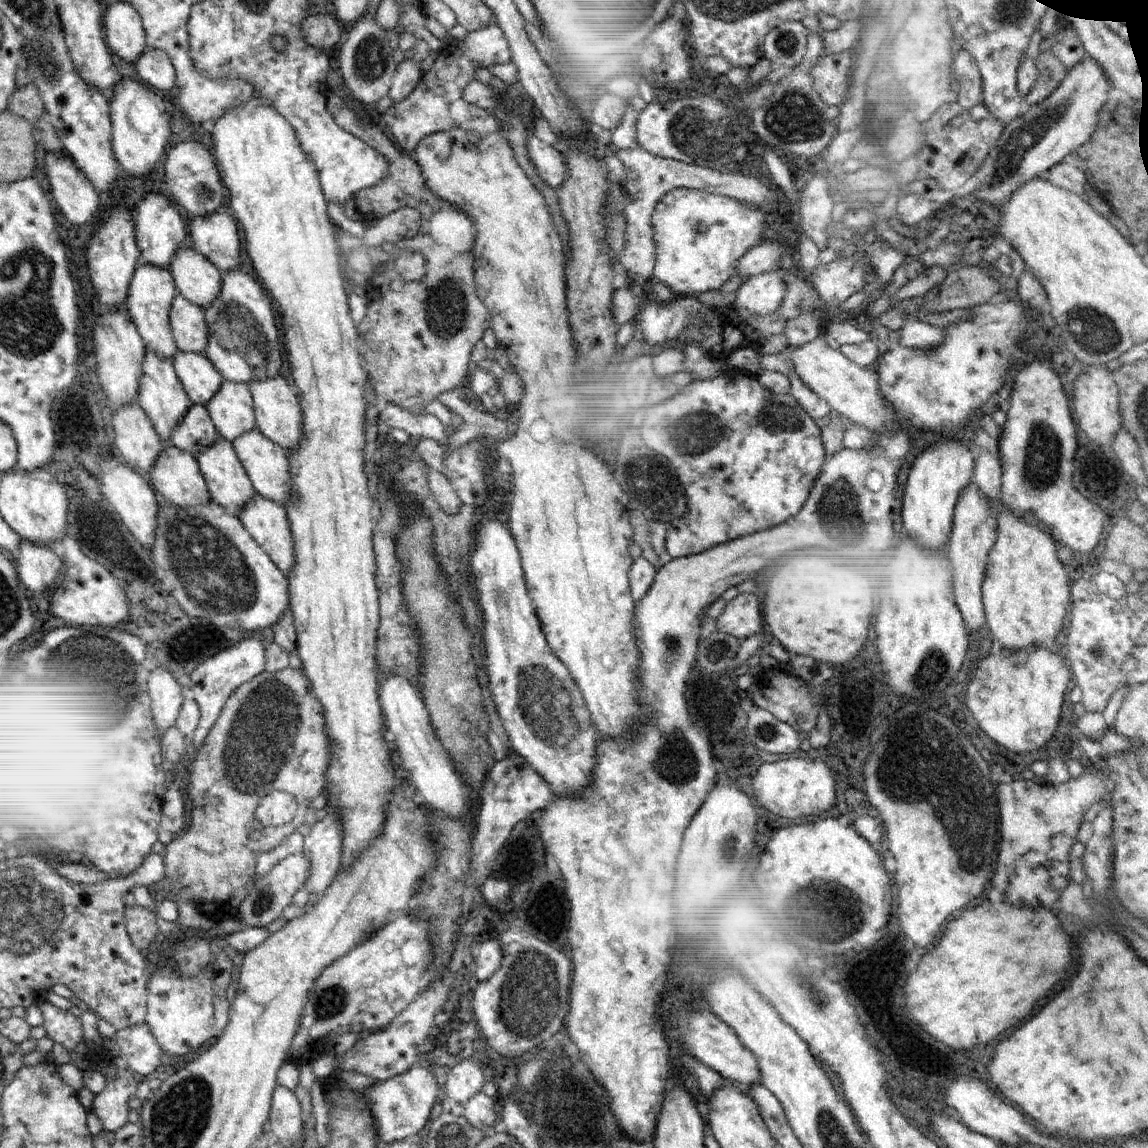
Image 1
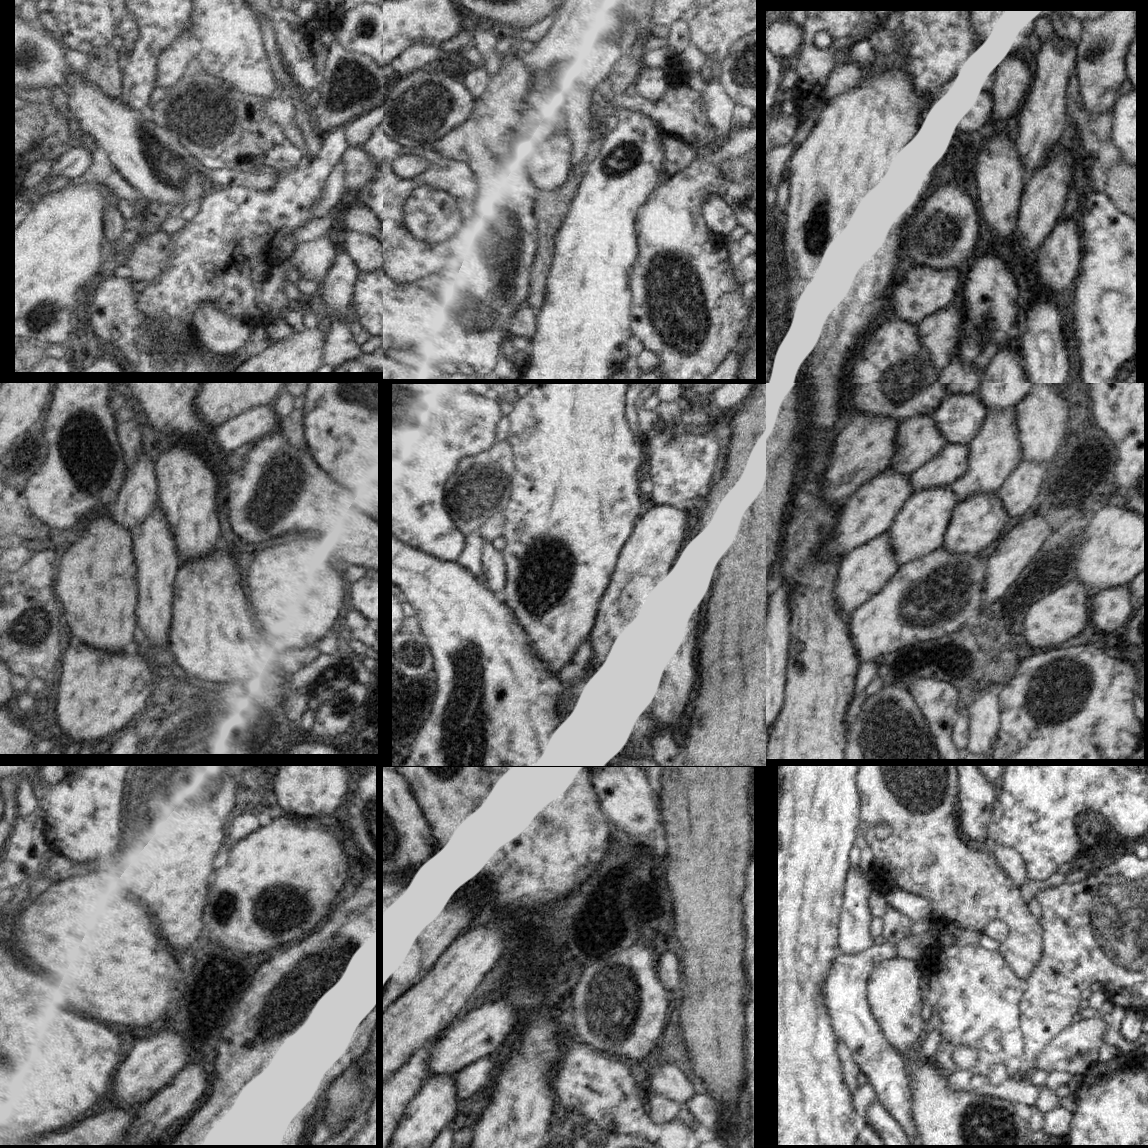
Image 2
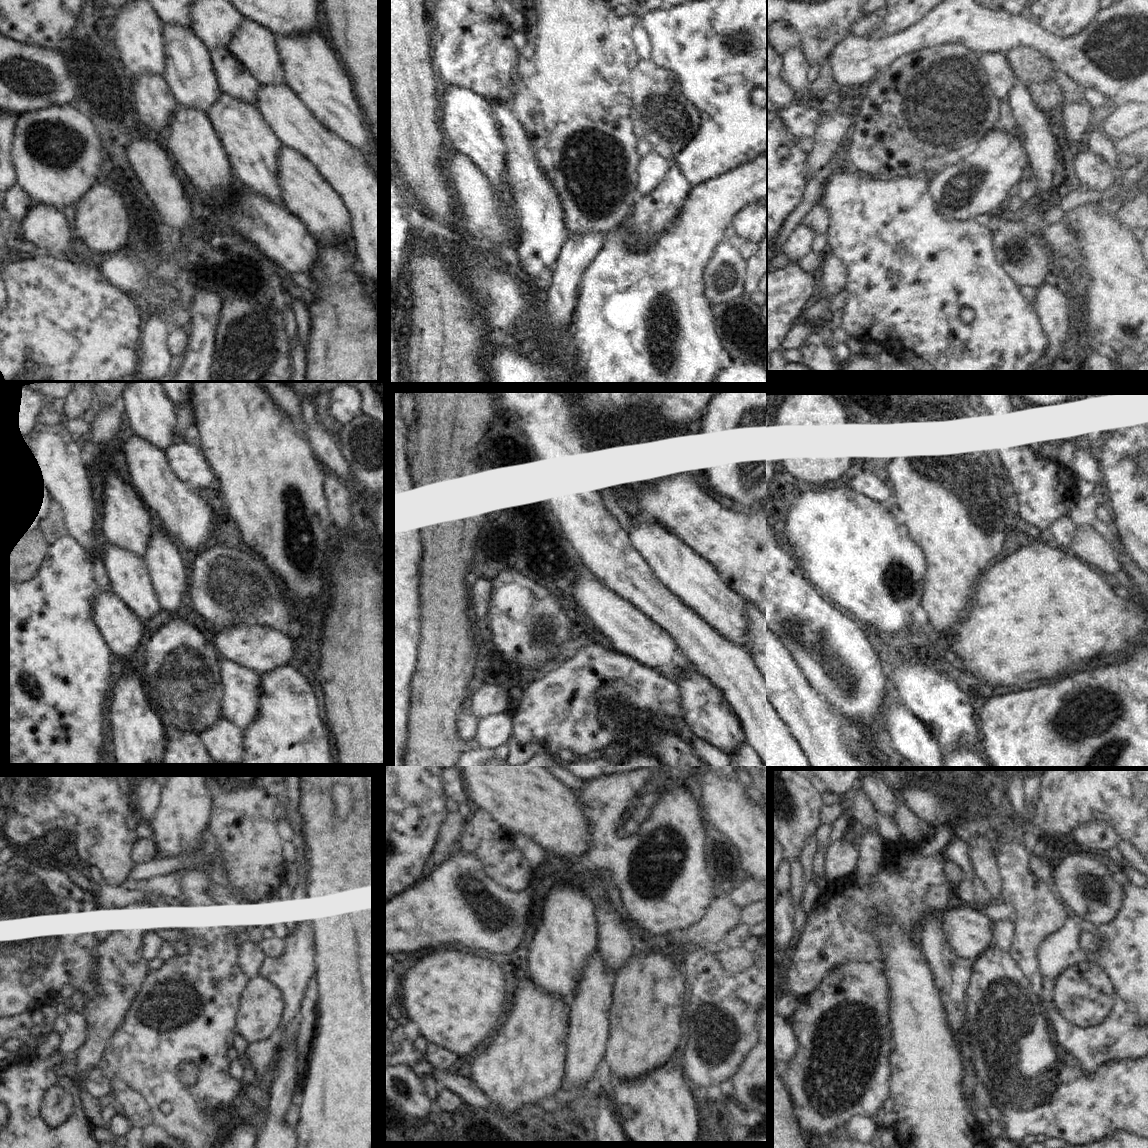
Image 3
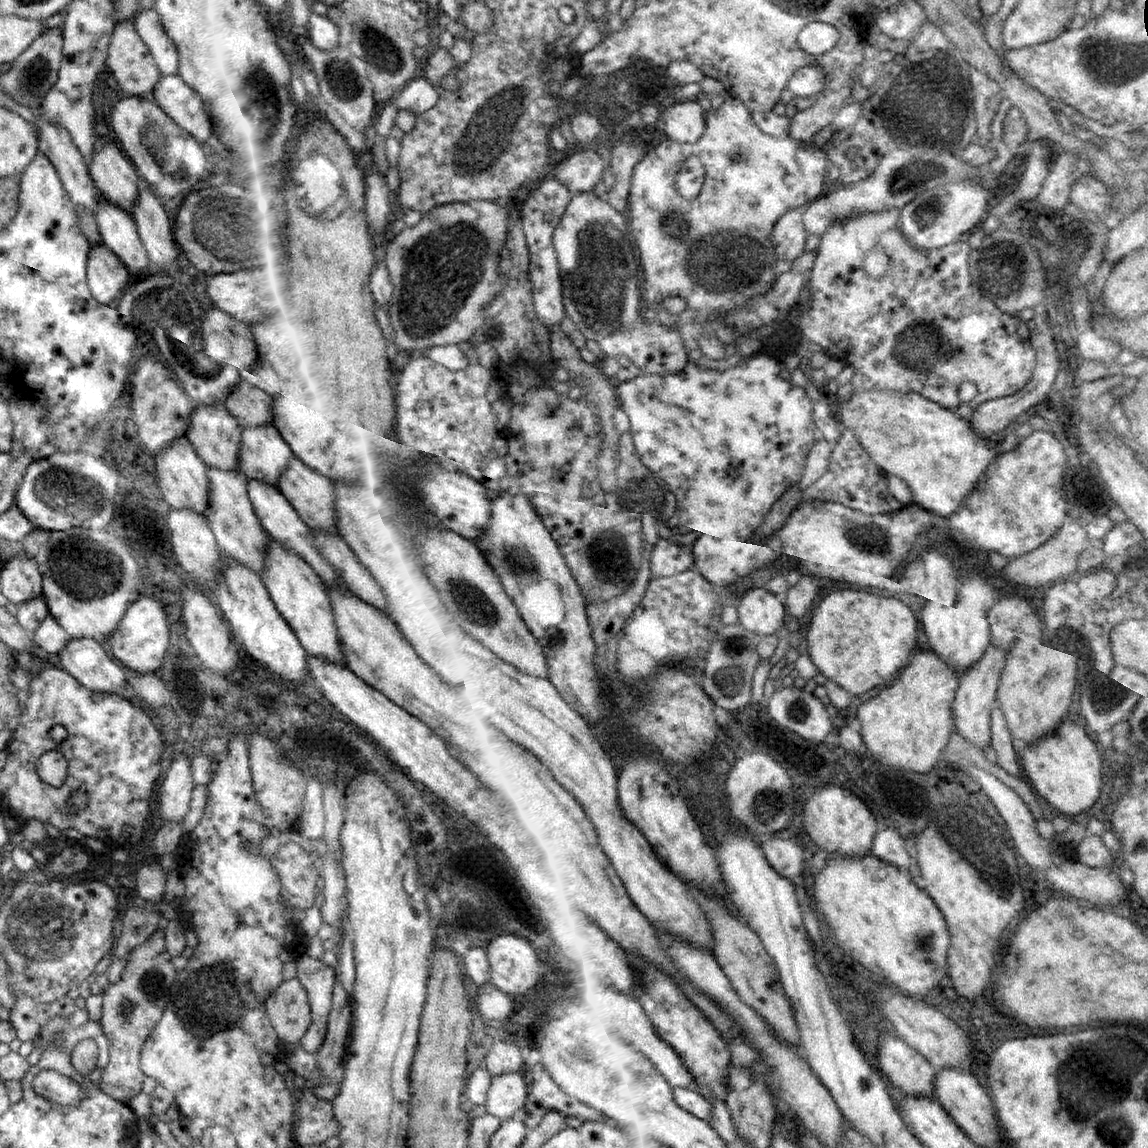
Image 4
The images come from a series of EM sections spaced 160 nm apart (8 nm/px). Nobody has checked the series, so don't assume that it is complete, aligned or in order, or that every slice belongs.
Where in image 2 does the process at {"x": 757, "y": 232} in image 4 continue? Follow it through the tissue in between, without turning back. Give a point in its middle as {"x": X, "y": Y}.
{"x": 413, "y": 225}

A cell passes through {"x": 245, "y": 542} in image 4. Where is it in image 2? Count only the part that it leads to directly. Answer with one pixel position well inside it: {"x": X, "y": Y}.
{"x": 994, "y": 454}

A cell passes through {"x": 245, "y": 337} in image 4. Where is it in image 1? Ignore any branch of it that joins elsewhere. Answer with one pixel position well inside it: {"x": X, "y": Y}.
{"x": 195, "y": 278}

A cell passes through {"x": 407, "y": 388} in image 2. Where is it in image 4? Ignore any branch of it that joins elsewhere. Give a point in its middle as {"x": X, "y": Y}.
{"x": 689, "y": 428}

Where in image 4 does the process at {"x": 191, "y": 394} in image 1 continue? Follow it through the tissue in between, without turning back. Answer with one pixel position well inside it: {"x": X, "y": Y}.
{"x": 264, "y": 453}

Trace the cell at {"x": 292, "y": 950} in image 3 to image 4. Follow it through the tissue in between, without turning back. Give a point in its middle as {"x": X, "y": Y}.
{"x": 318, "y": 977}

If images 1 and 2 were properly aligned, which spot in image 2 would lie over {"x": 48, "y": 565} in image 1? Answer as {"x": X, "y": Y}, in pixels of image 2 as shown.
{"x": 1113, "y": 580}

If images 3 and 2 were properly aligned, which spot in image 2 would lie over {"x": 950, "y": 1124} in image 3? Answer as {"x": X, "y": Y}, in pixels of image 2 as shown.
{"x": 562, "y": 362}

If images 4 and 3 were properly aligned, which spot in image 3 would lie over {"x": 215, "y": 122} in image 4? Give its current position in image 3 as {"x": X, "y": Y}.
{"x": 237, "y": 489}

